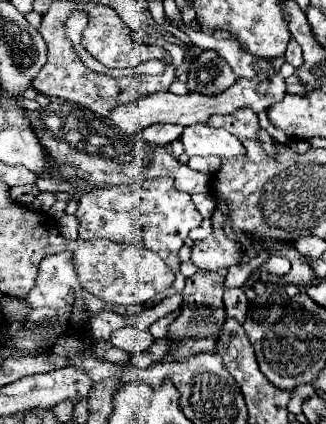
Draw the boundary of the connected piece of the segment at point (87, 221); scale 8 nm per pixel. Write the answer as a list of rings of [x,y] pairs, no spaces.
[[[146,178],[142,182],[120,184],[120,186],[106,186],[86,192],[80,198],[76,218],[80,220],[78,236],[82,240],[90,238],[108,238],[118,244],[138,244],[142,242],[148,250],[160,254],[160,258],[172,268],[176,280],[168,294],[182,292],[184,276],[180,274],[180,260],[178,250],[188,238],[188,232],[198,228],[202,222],[202,214],[190,200],[190,194],[178,192],[172,178]]]

